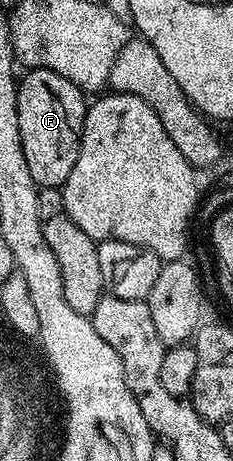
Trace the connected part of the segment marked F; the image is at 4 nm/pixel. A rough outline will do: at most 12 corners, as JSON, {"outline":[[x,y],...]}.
{"outline":[[49,68],[18,80],[30,178],[63,189],[86,96]]}

